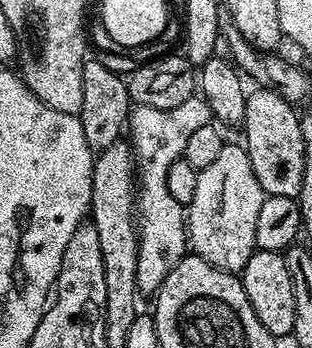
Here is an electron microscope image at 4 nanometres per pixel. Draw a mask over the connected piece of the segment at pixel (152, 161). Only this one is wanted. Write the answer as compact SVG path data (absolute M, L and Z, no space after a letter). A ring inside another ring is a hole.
M201 97L183 101L172 109L152 109L152 105L134 105L130 108L128 142L134 150L136 168L136 222L138 224L136 281L139 292L157 292L164 277L168 277L170 270L188 254L188 215L180 205L180 201L175 201L172 193L168 193L168 169L172 169L175 161L182 158L184 145L188 145L194 130L201 129L211 122L210 106Z

